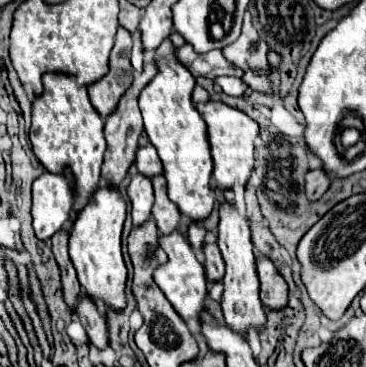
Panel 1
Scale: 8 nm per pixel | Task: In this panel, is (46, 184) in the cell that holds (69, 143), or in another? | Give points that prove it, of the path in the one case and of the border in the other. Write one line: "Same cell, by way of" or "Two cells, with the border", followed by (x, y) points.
Two cells, with the border (45, 170), (60, 173), (62, 168), (68, 167), (73, 172), (76, 179), (74, 213)

